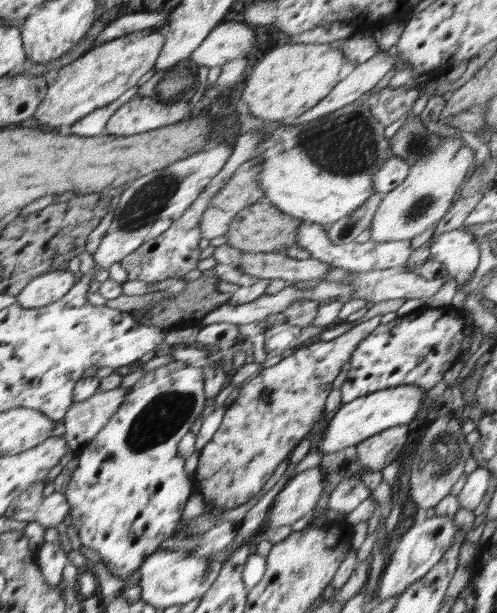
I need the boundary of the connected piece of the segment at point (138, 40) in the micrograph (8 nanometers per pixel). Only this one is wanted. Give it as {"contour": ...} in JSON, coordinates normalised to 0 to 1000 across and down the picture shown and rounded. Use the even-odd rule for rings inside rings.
{"contour":[[[334,36],[183,77],[163,93],[135,104],[115,132],[97,140],[87,165],[70,179],[68,194],[74,194],[82,207],[101,204],[115,212],[123,204],[143,206],[199,175],[231,165],[310,109],[336,54],[340,51]]]}

